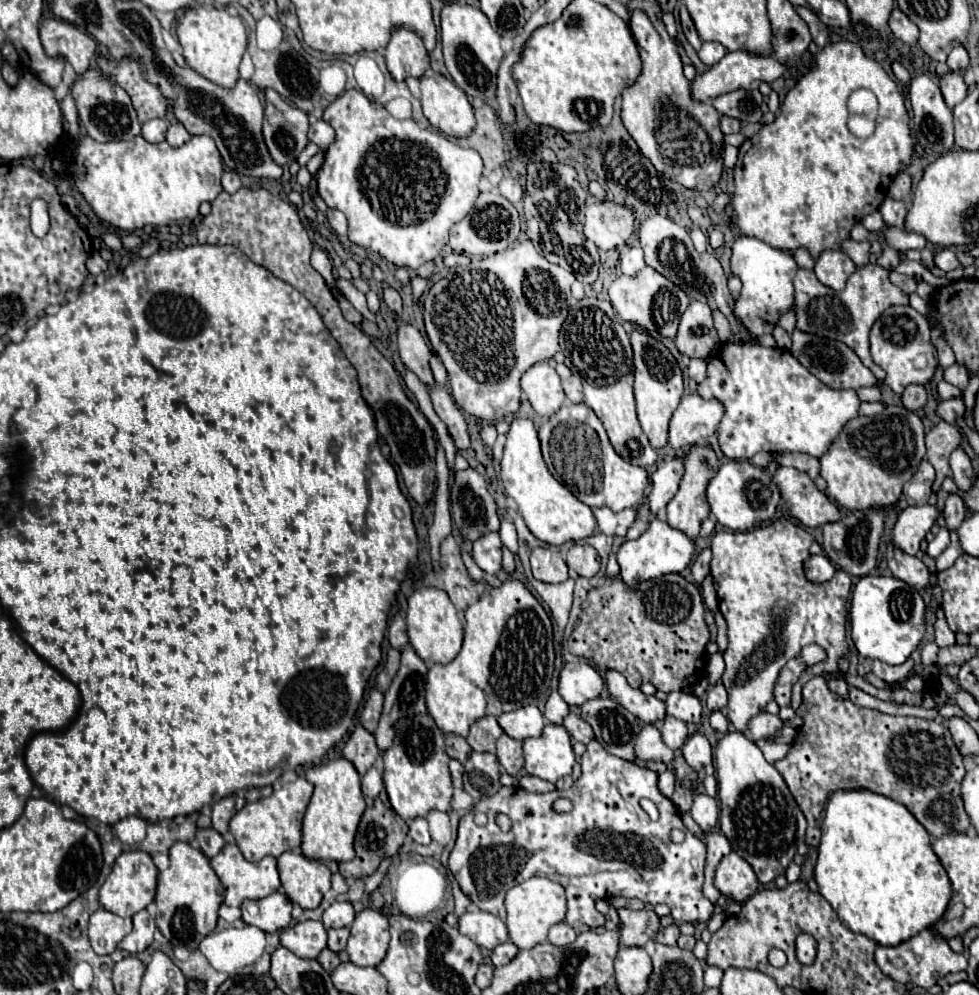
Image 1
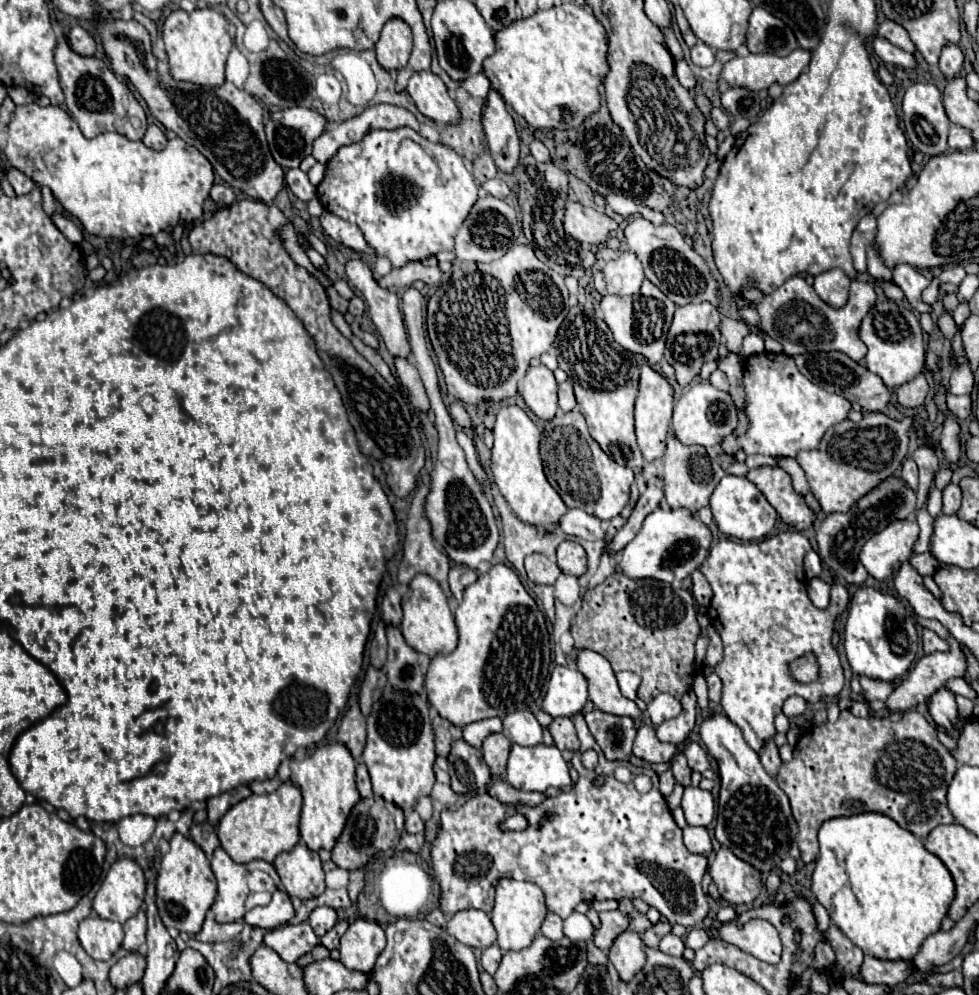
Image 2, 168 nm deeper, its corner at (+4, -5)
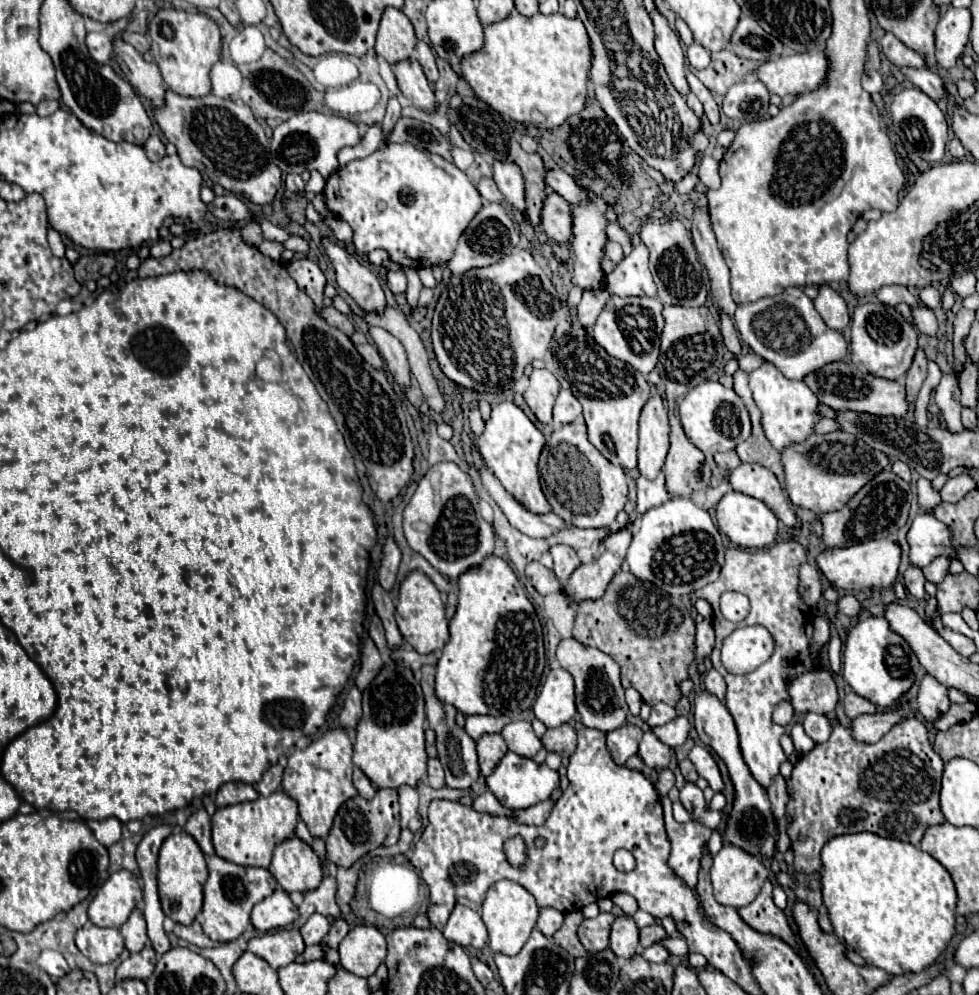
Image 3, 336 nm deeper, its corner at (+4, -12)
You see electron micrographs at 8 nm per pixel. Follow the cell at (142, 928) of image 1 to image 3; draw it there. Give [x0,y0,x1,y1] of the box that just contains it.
[120,909,148,953]

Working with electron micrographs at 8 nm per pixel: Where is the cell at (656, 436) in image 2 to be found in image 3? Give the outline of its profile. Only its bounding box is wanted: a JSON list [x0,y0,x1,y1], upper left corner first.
[638,393,668,479]

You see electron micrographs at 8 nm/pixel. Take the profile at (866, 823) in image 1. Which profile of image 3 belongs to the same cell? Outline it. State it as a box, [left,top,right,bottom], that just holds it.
[822,831,956,975]

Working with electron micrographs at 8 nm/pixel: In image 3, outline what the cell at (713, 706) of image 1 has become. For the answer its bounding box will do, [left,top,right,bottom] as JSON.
[704,669,726,701]

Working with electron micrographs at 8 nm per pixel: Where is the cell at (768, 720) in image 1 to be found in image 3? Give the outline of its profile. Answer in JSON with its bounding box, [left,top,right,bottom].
[768,775,788,821]

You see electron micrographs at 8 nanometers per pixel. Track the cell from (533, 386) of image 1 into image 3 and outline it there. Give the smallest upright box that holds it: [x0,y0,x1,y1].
[524,369,560,423]

